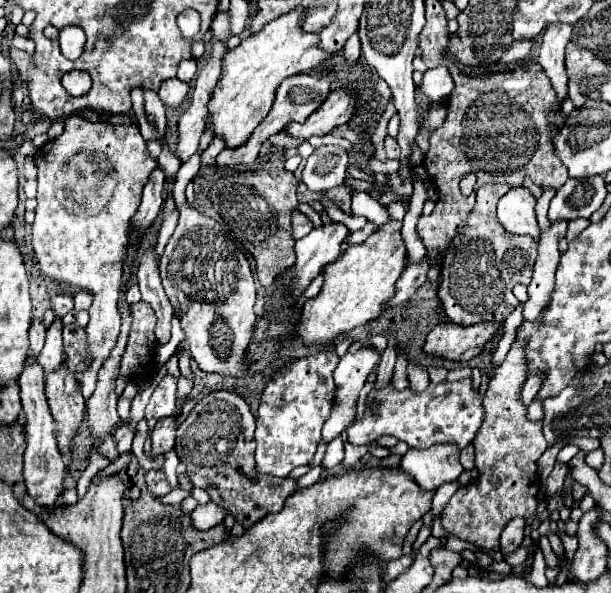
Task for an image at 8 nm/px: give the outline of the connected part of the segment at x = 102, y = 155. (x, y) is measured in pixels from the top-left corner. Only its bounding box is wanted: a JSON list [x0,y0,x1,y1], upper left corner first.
[32,116,158,398]

